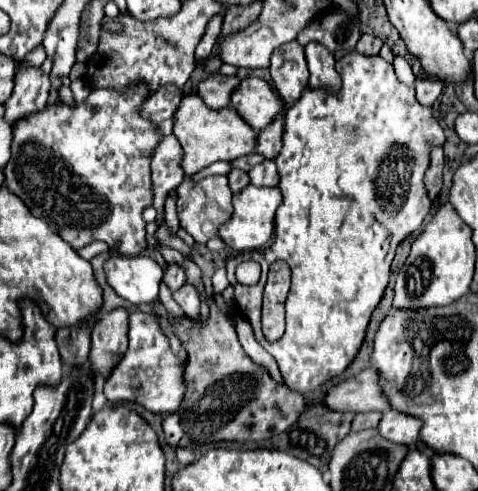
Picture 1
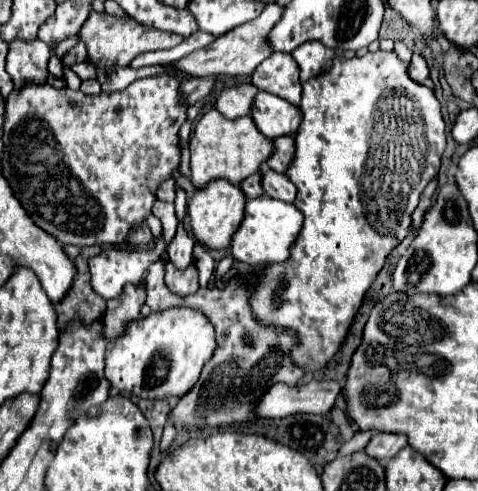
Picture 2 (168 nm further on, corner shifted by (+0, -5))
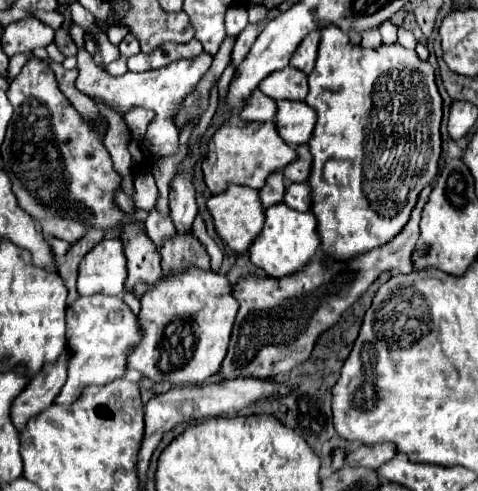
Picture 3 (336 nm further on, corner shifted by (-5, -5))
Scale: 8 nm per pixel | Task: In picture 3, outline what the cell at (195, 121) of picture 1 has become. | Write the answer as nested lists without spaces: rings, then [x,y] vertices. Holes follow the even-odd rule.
[[[232,115],[216,129],[216,133],[208,141],[208,153],[214,155],[216,159],[214,161],[204,159],[202,173],[204,173],[204,183],[212,193],[222,193],[228,183],[260,189],[272,171],[284,169],[288,163],[296,159],[294,147],[286,145],[278,137],[276,125],[272,121],[248,123],[242,121],[238,115]]]

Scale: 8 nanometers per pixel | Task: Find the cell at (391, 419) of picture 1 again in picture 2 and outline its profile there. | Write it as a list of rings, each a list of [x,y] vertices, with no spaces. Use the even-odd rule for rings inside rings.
[[[373,433],[371,441],[365,447],[365,453],[379,463],[387,463],[393,455],[399,453],[407,445],[407,439],[403,435],[391,435],[391,433]]]

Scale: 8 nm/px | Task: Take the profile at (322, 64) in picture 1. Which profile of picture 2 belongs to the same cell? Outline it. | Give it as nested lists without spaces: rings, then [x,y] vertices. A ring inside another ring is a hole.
[[[307,41],[301,47],[297,47],[291,57],[297,61],[299,69],[301,69],[301,81],[307,81],[315,75],[319,75],[321,71],[325,71],[333,59],[333,49],[323,47],[323,43],[319,41]]]

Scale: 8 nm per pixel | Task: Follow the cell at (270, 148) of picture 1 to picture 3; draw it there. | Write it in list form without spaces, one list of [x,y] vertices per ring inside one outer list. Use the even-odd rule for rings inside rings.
[[[298,145],[296,153],[298,153],[296,163],[288,163],[288,167],[284,167],[284,177],[288,183],[304,183],[310,173],[312,157],[308,151],[308,145]]]

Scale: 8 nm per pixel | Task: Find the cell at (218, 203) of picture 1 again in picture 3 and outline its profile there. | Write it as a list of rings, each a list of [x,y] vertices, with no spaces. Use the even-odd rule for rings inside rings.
[[[228,185],[222,193],[210,197],[206,201],[206,207],[212,215],[218,237],[232,251],[246,253],[248,247],[252,245],[252,241],[260,235],[262,225],[264,225],[264,209],[262,209],[262,203],[258,199],[258,191],[252,189],[252,187],[244,187],[244,185]]]

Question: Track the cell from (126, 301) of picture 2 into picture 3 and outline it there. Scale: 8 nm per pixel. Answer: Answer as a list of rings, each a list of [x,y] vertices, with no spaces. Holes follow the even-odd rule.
[[[138,223],[124,225],[122,243],[128,257],[126,289],[140,299],[140,295],[144,295],[148,287],[154,287],[162,279],[160,253],[148,239],[144,227]]]

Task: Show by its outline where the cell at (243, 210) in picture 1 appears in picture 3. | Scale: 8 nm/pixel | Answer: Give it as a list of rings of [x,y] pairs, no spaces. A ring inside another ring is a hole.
[[[276,203],[268,207],[264,215],[266,215],[264,229],[248,249],[250,261],[256,267],[264,269],[270,277],[282,277],[302,269],[310,261],[310,257],[318,251],[318,245],[320,245],[320,239],[316,233],[316,217],[310,211],[298,213],[284,203]]]

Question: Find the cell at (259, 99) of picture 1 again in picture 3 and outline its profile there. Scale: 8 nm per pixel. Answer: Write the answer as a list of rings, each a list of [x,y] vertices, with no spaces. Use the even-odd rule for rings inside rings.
[[[276,101],[276,105],[278,109],[274,115],[274,123],[278,135],[288,145],[308,143],[316,123],[316,113],[312,111],[312,107],[308,107],[304,101]]]

